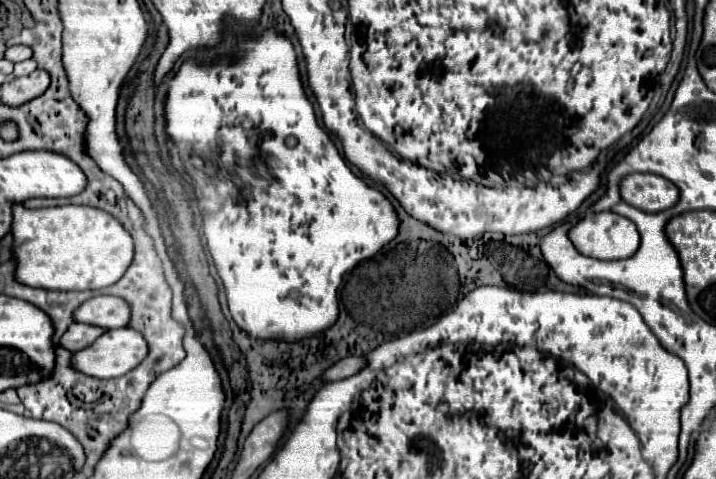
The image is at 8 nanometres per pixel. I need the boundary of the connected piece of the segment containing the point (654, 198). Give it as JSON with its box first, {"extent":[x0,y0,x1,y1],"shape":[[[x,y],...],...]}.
{"extent":[620,173,680,213],"shape":[[[632,173],[624,177],[620,183],[620,193],[626,203],[648,213],[658,213],[674,207],[680,195],[672,181],[646,173]]]}

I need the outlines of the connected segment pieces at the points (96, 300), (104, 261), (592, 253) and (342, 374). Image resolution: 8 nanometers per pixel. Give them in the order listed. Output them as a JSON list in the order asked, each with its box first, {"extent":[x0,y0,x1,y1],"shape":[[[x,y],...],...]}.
[{"extent":[74,295,130,329],"shape":[[[112,295],[92,297],[76,309],[74,321],[98,325],[98,327],[104,327],[104,329],[126,327],[128,321],[130,321],[128,301],[124,301],[120,297],[112,297]]]},{"extent":[12,203,134,291],"shape":[[[20,203],[12,205],[14,209],[14,253],[18,259],[16,277],[20,283],[30,287],[42,287],[52,291],[86,291],[86,289],[104,289],[114,285],[128,269],[134,259],[134,239],[132,235],[102,209],[88,205],[64,205],[48,209],[24,209]]]},{"extent":[570,211,640,259],"shape":[[[612,211],[584,217],[570,229],[570,239],[582,255],[594,259],[626,259],[640,247],[636,225]]]},{"extent":[324,355,366,381],"shape":[[[360,355],[360,357],[346,357],[346,359],[340,359],[336,365],[332,365],[324,377],[326,381],[338,381],[338,379],[346,379],[346,377],[352,377],[356,373],[360,373],[364,367],[366,367],[366,357]]]}]

